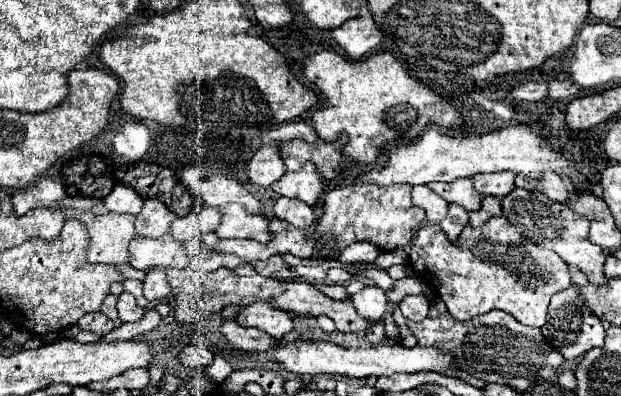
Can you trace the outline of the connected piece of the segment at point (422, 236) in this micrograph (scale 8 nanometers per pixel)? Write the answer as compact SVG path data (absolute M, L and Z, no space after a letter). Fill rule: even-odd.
M494 216L480 228L466 226L456 242L450 242L438 224L420 228L412 240L410 266L418 272L420 278L424 278L426 284L436 290L436 296L446 304L448 312L456 320L470 320L490 310L504 310L520 324L540 328L546 322L546 308L550 296L570 286L568 264L558 258L556 252L526 240L526 236L522 236L510 224L510 220L506 220L506 216Z

